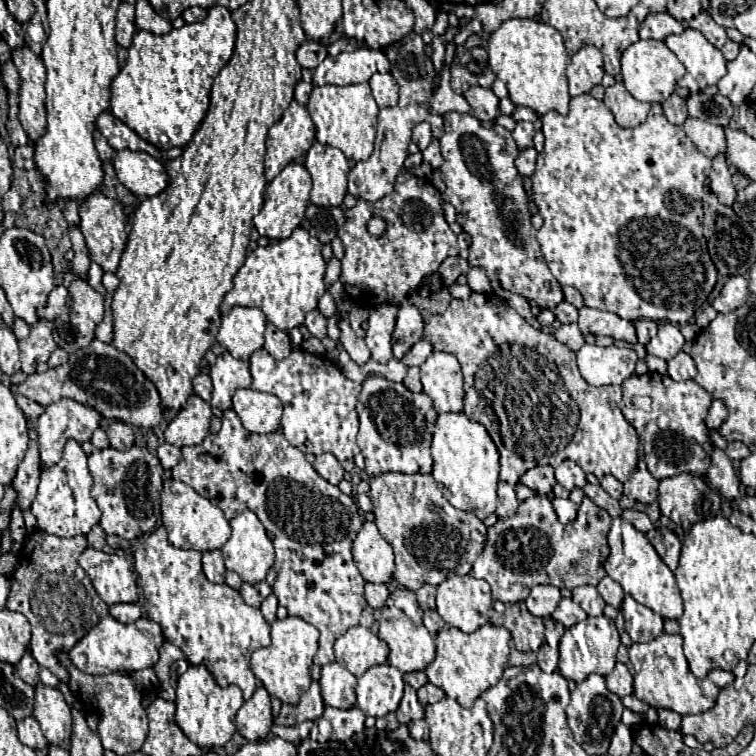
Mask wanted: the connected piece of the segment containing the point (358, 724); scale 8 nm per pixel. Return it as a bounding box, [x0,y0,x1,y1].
[320,707,365,741]

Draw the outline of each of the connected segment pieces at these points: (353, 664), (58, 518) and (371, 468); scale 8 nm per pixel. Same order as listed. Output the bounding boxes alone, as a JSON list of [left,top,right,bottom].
[[335,627,389,677],[31,439,101,537],[357,375,437,477]]

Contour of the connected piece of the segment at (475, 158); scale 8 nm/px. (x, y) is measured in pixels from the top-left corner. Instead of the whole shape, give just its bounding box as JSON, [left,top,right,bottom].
[441,113,561,309]

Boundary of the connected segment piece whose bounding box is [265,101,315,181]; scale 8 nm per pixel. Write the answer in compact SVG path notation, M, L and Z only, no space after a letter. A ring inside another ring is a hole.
M291 101L283 117L269 127L265 153L265 179L273 181L285 165L303 155L315 141L315 125L305 107Z

